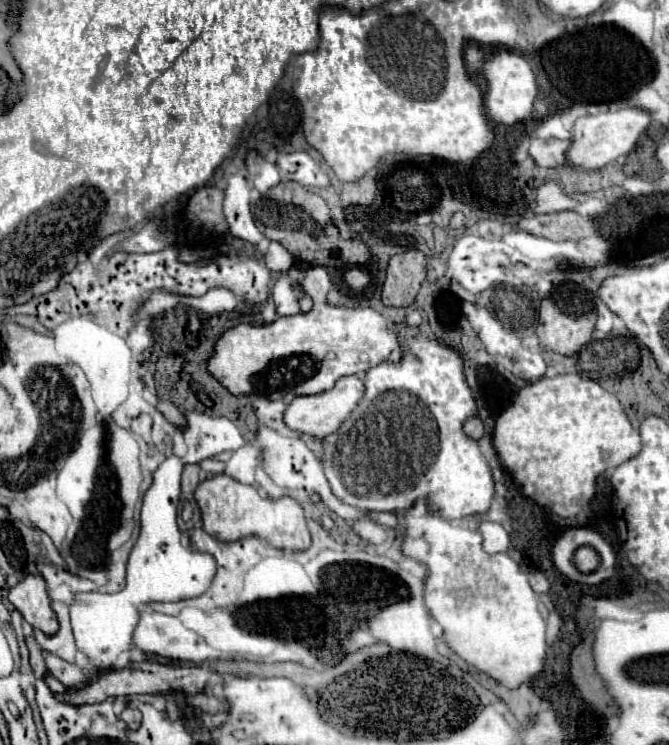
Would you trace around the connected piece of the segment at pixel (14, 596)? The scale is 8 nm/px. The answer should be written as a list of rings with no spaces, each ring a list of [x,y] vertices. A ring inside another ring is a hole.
[[[26,575],[18,585],[10,589],[8,601],[34,629],[44,631],[46,635],[54,635],[58,631],[56,613],[50,607],[46,581],[42,579],[42,575]]]

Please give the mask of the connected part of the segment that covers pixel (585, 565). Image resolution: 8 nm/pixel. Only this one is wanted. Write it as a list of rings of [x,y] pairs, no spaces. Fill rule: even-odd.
[[[581,546],[576,553],[574,553],[574,565],[582,571],[594,571],[600,564],[600,557],[597,552],[588,546]]]

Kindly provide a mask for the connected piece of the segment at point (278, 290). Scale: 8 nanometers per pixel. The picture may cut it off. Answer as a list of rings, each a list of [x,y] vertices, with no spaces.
[[[292,267],[288,273],[280,275],[272,287],[272,297],[276,303],[278,315],[296,315],[300,311],[298,307],[298,287],[304,279],[306,271],[300,267]]]

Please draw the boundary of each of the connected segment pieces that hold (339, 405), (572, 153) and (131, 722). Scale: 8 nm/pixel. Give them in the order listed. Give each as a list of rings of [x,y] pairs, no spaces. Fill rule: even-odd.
[[[350,375],[344,379],[338,379],[336,385],[328,391],[316,393],[316,395],[298,395],[292,399],[292,403],[288,405],[286,413],[284,413],[284,421],[290,429],[298,431],[298,433],[308,433],[314,437],[328,437],[330,433],[334,433],[348,417],[350,413],[356,409],[358,401],[364,395],[364,381],[358,375]]]
[[[626,107],[614,113],[598,113],[598,115],[580,117],[574,125],[574,133],[572,133],[574,139],[568,151],[568,161],[582,171],[602,169],[604,165],[620,159],[622,155],[628,155],[638,143],[640,135],[650,127],[650,123],[652,123],[650,113],[640,107]]]
[[[126,707],[126,709],[122,711],[122,715],[120,715],[120,717],[122,717],[122,719],[124,719],[124,723],[128,725],[128,729],[136,729],[136,727],[140,727],[142,715],[140,715],[140,711],[138,711],[138,709]]]

